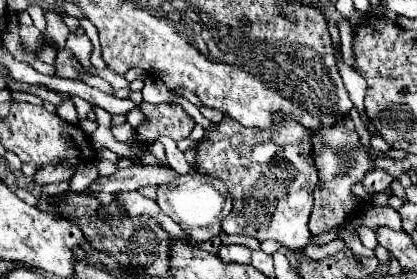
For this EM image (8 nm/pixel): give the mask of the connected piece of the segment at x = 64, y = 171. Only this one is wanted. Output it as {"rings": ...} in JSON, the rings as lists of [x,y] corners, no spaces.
{"rings":[[[45,165],[37,175],[35,175],[35,183],[45,185],[45,183],[57,183],[63,179],[73,177],[75,169],[71,169],[69,165]]]}

